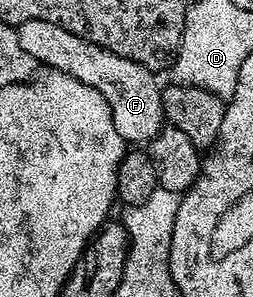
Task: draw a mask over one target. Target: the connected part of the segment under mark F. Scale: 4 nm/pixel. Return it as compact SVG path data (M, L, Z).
M25 21L18 24L21 49L35 59L36 64L44 68L69 73L85 85L97 89L101 97L111 106L113 125L117 133L131 145L150 144L151 138L165 125L163 106L161 105L161 83L158 83L156 72L137 61L117 57L109 49L101 49L73 33L53 25L53 21Z

